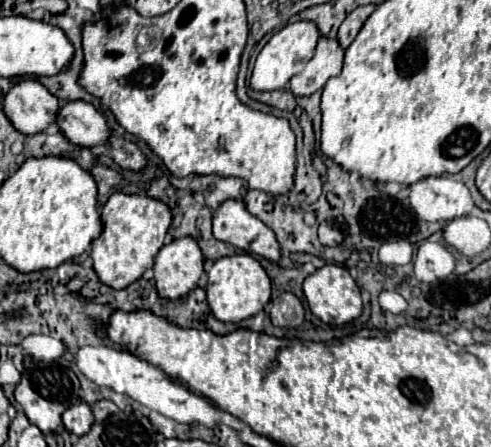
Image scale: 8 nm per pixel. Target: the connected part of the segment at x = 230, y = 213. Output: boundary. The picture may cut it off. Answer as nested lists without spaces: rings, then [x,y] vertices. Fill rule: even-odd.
[[[224,200],[214,210],[212,228],[214,238],[220,242],[234,244],[236,248],[264,256],[272,262],[280,258],[280,246],[274,232],[260,218],[250,214],[242,200]]]

